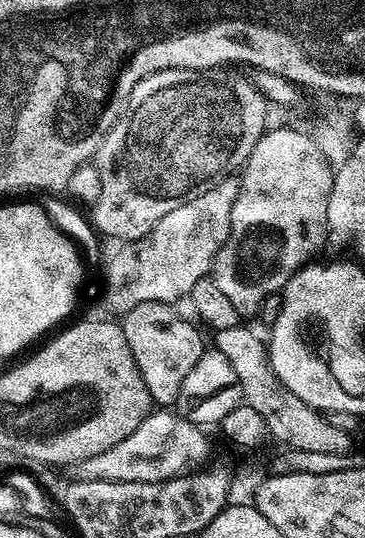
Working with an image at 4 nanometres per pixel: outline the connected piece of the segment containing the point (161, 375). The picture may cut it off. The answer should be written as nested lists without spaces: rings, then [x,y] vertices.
[[[163,301],[138,303],[138,307],[123,314],[122,324],[126,343],[130,343],[134,363],[138,363],[138,371],[142,371],[142,383],[146,383],[146,391],[150,391],[153,406],[175,406],[178,391],[182,391],[182,379],[190,375],[194,363],[204,354],[206,342],[199,333],[201,330],[195,324],[192,326],[176,307]]]

